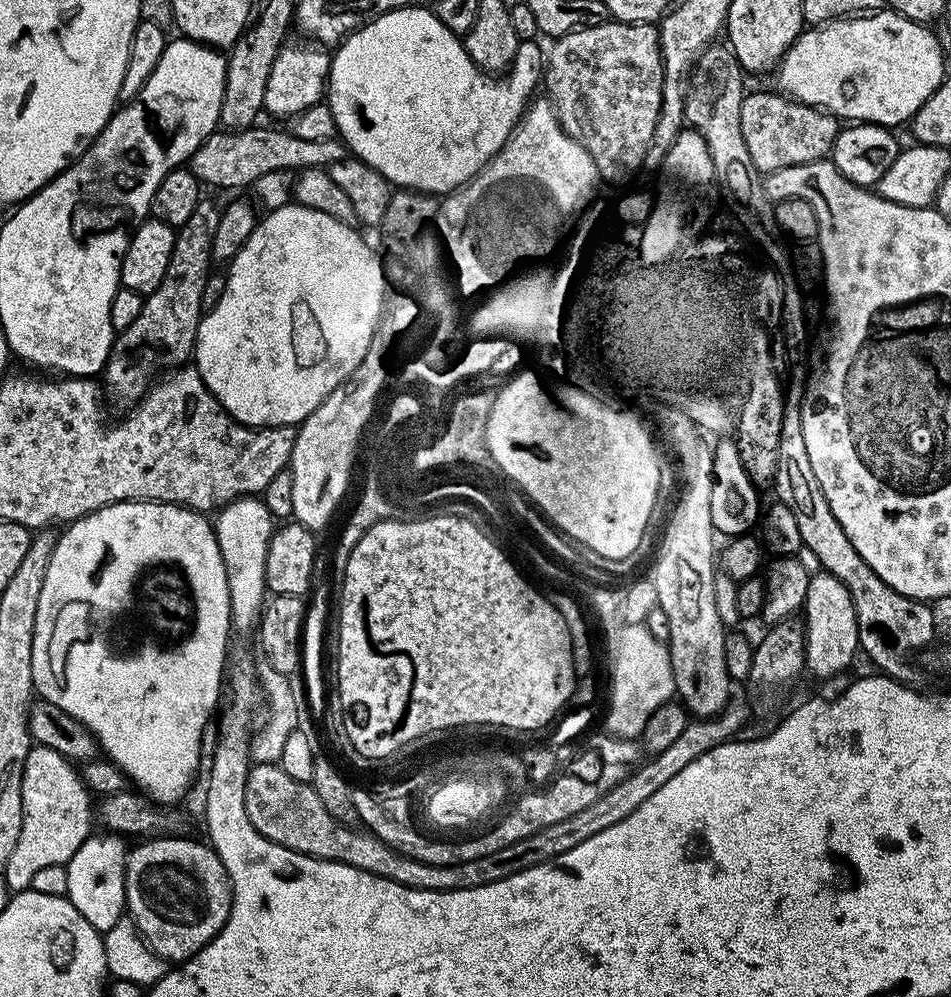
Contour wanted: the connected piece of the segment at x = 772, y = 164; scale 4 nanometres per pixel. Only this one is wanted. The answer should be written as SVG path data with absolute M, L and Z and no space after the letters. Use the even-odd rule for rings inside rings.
M749 91L742 102L742 135L746 137L754 166L762 174L782 166L825 159L842 127L841 121L823 108L776 92Z

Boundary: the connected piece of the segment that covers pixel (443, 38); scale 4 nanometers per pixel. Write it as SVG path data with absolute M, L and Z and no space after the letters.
M423 6L415 8L396 8L392 12L382 14L377 20L369 20L364 27L357 28L347 40L343 41L335 49L332 56L332 69L328 71L328 87L326 89L326 102L334 114L334 122L339 139L348 145L348 151L355 156L357 160L366 162L374 166L383 174L388 183L393 186L399 186L404 190L415 190L431 194L447 194L461 188L466 181L472 179L489 160L493 160L502 150L502 146L510 138L510 134L516 129L516 123L524 117L524 110L533 99L536 84L542 80L542 66L536 63L536 47L532 42L524 42L519 45L519 52L513 58L510 67L507 69L505 80L498 80L495 75L481 69L471 60L470 54L464 48L463 39L447 28L440 21L436 13L426 9Z

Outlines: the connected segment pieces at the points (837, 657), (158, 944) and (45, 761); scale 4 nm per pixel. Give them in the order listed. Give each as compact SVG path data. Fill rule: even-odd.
M822 570L809 579L805 629L805 667L820 678L830 678L844 671L859 651L859 626L853 600L842 581Z
M178 836L145 839L128 852L128 861L124 864L127 915L140 931L140 937L152 947L152 952L165 962L183 962L202 950L220 933L232 909L232 882L218 854L207 843L199 844L192 839Z
M36 744L26 754L26 766L22 778L22 802L24 821L22 834L18 834L18 846L10 854L6 875L12 890L24 890L31 885L34 873L42 866L67 865L70 858L93 835L94 800L84 786L81 773L58 750Z

